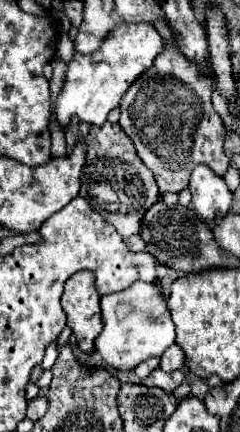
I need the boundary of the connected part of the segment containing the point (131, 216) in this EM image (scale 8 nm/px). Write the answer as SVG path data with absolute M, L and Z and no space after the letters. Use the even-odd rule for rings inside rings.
M75 122L65 132L67 148L75 144L77 138L87 142L87 160L81 174L81 192L79 196L85 198L103 218L113 224L123 238L139 232L139 218L143 218L143 210L153 206L159 198L159 190L155 186L151 170L141 162L135 152L131 138L123 132L119 124L105 122L103 126L91 126L85 122Z

